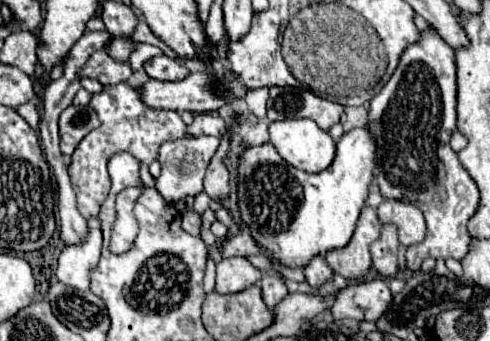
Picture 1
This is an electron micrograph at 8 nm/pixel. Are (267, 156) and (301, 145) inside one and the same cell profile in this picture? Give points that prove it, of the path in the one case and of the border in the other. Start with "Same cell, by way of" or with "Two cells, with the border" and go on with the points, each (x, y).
Two cells, with the border (269, 143), (274, 145), (278, 154), (290, 166), (303, 170), (305, 173), (320, 173), (322, 170), (326, 170), (335, 158), (335, 141)

